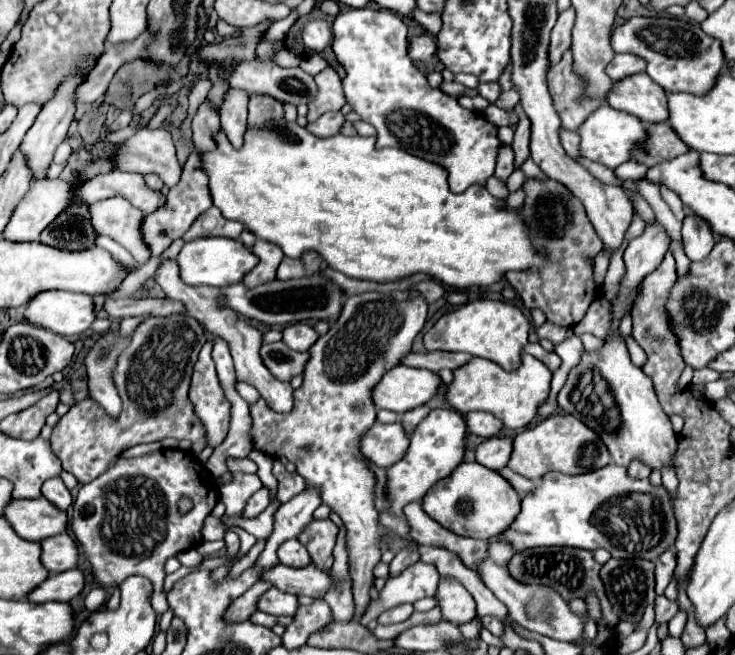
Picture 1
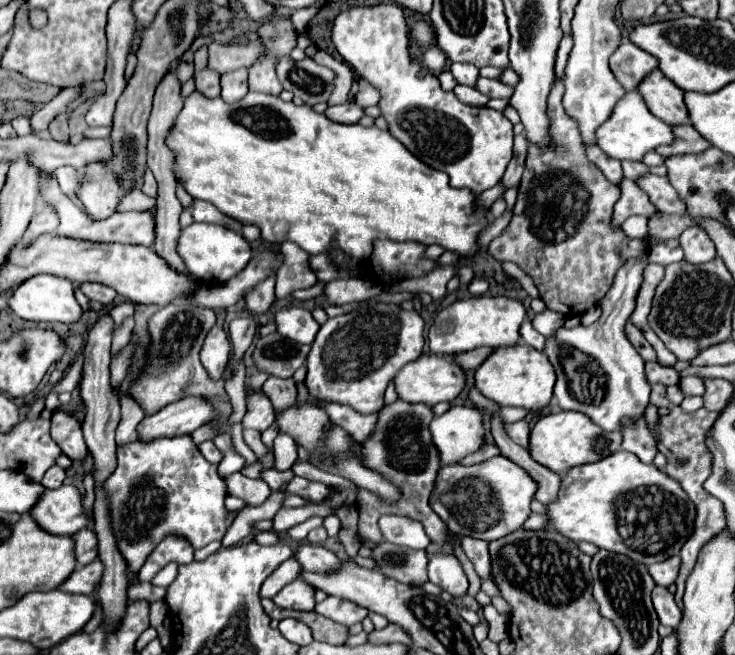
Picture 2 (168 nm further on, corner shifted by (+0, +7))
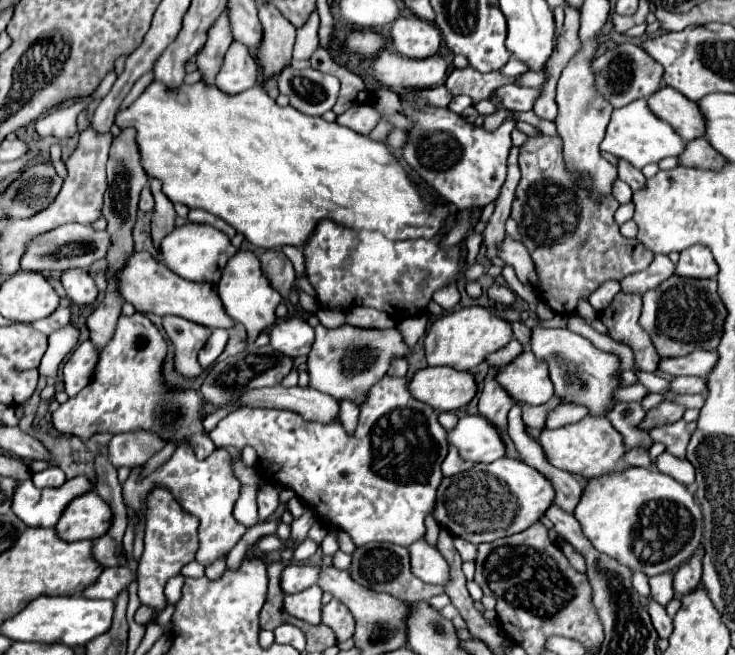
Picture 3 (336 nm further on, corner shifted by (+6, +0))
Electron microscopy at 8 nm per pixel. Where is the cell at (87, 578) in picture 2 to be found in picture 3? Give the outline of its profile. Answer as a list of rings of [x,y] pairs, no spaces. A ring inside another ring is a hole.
[[[112,567],[112,569],[104,569],[104,573],[98,577],[98,581],[94,583],[94,587],[86,587],[82,591],[84,597],[88,599],[116,599],[116,595],[120,595],[124,589],[128,589],[128,585],[132,581],[136,581],[136,571],[130,571],[128,567]]]

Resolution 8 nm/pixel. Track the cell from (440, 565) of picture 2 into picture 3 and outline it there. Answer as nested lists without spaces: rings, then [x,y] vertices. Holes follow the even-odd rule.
[[[422,537],[418,543],[410,545],[410,563],[412,563],[412,573],[422,579],[424,583],[432,585],[446,585],[450,579],[448,563],[442,559],[440,551],[432,545],[426,543]]]

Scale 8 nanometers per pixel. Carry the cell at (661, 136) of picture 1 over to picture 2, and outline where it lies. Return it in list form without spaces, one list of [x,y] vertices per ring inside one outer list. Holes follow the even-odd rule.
[[[680,124],[672,128],[676,140],[672,144],[666,144],[664,148],[656,148],[656,152],[664,158],[676,156],[676,154],[688,154],[688,152],[702,152],[710,144],[690,126],[690,124]]]

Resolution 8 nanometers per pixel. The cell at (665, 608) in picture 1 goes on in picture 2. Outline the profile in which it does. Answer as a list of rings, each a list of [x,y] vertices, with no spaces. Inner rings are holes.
[[[656,586],[654,592],[652,592],[652,604],[654,604],[654,610],[660,618],[660,624],[664,626],[670,626],[670,628],[676,628],[680,624],[680,610],[678,606],[674,604],[674,596],[662,588],[662,586]]]

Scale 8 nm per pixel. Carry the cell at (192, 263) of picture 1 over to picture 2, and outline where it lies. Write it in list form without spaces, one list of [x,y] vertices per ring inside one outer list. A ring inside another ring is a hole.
[[[190,224],[178,238],[178,254],[188,272],[206,284],[222,284],[236,276],[252,258],[250,244],[238,234],[220,224]]]

